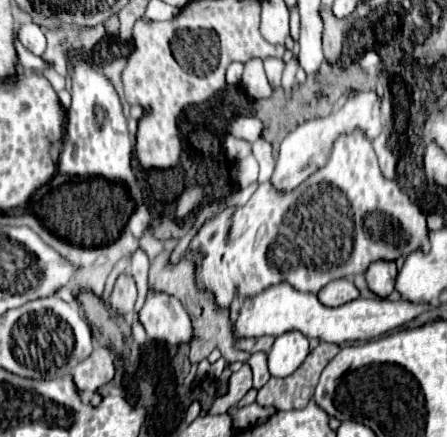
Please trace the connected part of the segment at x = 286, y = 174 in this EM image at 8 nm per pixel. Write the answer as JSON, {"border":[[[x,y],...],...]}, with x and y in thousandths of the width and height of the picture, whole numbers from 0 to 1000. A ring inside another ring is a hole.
{"border":[[[801,208],[774,236],[779,240],[756,245],[734,268],[711,268],[711,272],[685,277],[685,281],[667,286],[653,304],[644,304],[644,314],[626,332],[626,359],[617,368],[617,391],[609,400],[609,419],[622,432],[631,432],[631,437],[658,432],[702,387],[711,387],[716,378],[725,378],[725,368],[734,359],[734,341],[743,336],[743,323],[756,309],[779,304],[787,295],[814,295],[828,318],[841,318],[850,309],[850,222],[841,217],[841,208]]]}

